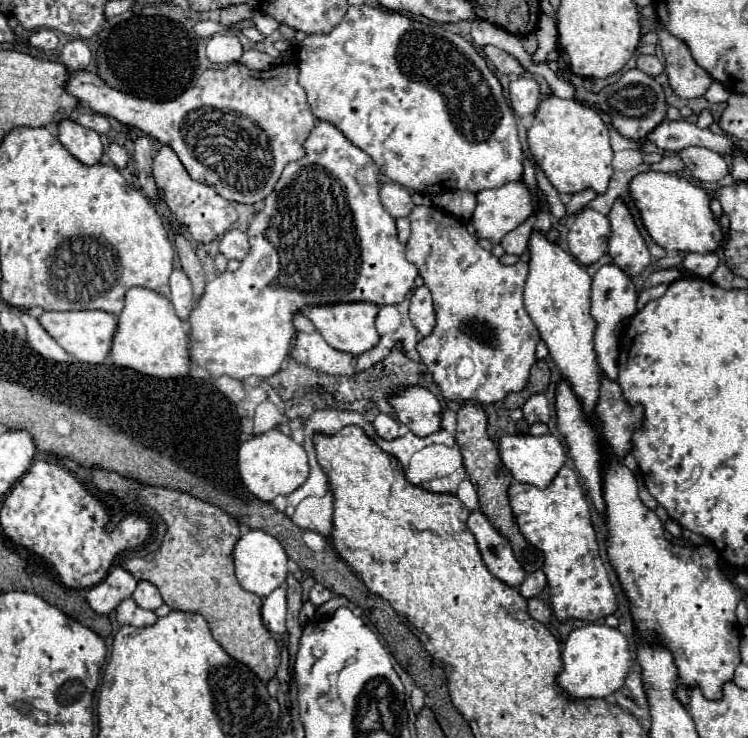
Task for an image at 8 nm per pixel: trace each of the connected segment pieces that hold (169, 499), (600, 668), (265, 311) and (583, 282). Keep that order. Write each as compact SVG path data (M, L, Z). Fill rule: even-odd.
M92 467L92 483L102 493L118 499L134 497L146 507L152 507L168 527L156 551L148 553L146 557L126 559L122 561L122 567L128 569L128 573L132 573L138 581L144 579L154 583L170 609L200 613L208 621L214 639L230 657L246 663L262 681L272 679L280 663L280 651L270 631L266 631L262 623L262 599L244 591L234 575L232 551L240 539L238 521L220 507L200 501L184 491L142 485L118 473L108 473L102 467Z
M588 623L584 627L574 629L562 651L562 671L556 677L558 685L576 699L588 699L588 697L606 697L620 689L624 685L624 679L630 671L632 657L628 649L626 637L608 625L596 625Z
M318 121L304 149L306 155L284 169L276 189L264 199L264 209L252 219L248 227L250 251L242 259L240 269L224 271L210 279L188 317L190 359L214 379L222 375L234 379L256 375L266 379L278 373L290 351L290 343L294 343L292 315L302 307L358 299L376 305L398 305L418 277L418 269L404 257L394 219L380 203L378 169L370 155L352 145L326 121Z
M532 229L530 241L528 241L528 253L530 253L530 273L526 279L526 287L524 287L524 305L528 315L532 317L534 325L540 331L540 339L546 343L550 357L554 359L554 363L560 367L560 373L570 381L574 393L580 397L584 411L590 415L596 401L598 401L598 389L600 389L600 367L594 355L594 319L590 315L590 275L586 269L582 269L582 265L578 261L574 261L574 257L570 253L566 253L558 243L550 241L542 231Z

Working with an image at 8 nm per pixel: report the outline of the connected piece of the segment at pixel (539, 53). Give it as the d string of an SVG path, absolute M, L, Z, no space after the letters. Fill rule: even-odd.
M542 15L540 19L540 31L538 31L538 49L532 53L532 61L534 63L544 63L548 53L552 49L556 49L558 45L558 31L556 31L556 23L548 17L548 15Z

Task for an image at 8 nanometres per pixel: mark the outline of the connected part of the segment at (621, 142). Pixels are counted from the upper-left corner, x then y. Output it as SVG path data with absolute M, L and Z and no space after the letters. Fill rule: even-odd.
M602 115L604 117L604 123L610 127L610 141L612 141L612 149L614 151L622 151L622 149L642 149L642 145L640 143L636 143L636 141L630 141L630 139L626 139L626 137L622 137L622 135L618 135L618 131L610 125L610 117L608 115Z

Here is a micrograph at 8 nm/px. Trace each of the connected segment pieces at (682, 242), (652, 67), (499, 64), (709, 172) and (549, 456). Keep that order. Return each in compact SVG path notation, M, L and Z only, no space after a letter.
M646 171L646 173L638 173L630 181L628 191L640 211L646 231L666 251L710 253L716 251L720 243L726 245L728 237L722 237L720 225L710 211L710 197L702 187L686 179L680 179L672 173Z
M640 55L640 57L636 59L636 67L638 67L640 71L652 75L652 77L656 77L656 75L660 75L660 73L664 71L664 65L658 61L656 55Z
M486 45L484 47L484 55L492 61L492 65L500 73L504 73L504 75L524 75L524 67L510 53L506 53L506 51L502 51L502 49L494 47L494 45Z
M686 147L678 153L684 161L684 165L690 169L690 173L708 183L716 183L728 173L728 165L722 155L706 149L706 147Z
M550 433L538 435L538 437L534 437L534 435L504 435L498 441L498 455L516 481L530 483L536 487L548 487L550 479L554 479L554 475L558 473L558 469L564 465L564 459L566 459L562 443Z

